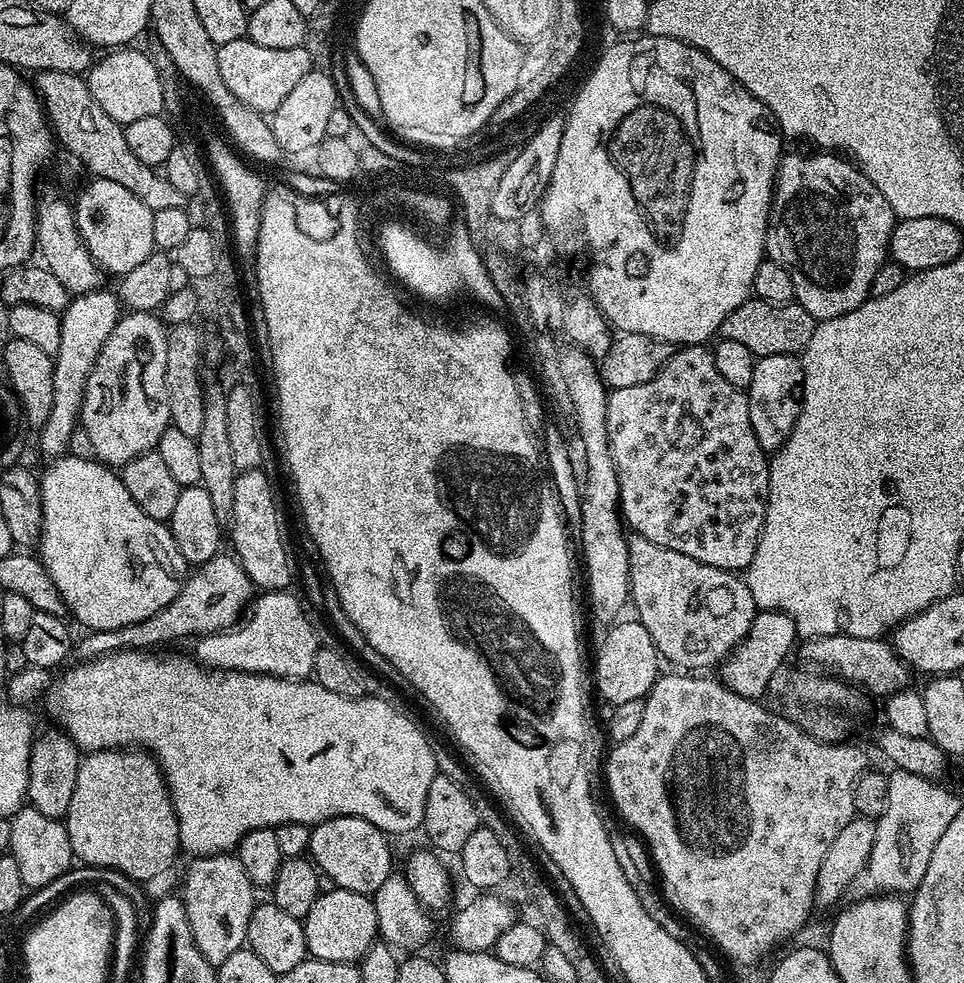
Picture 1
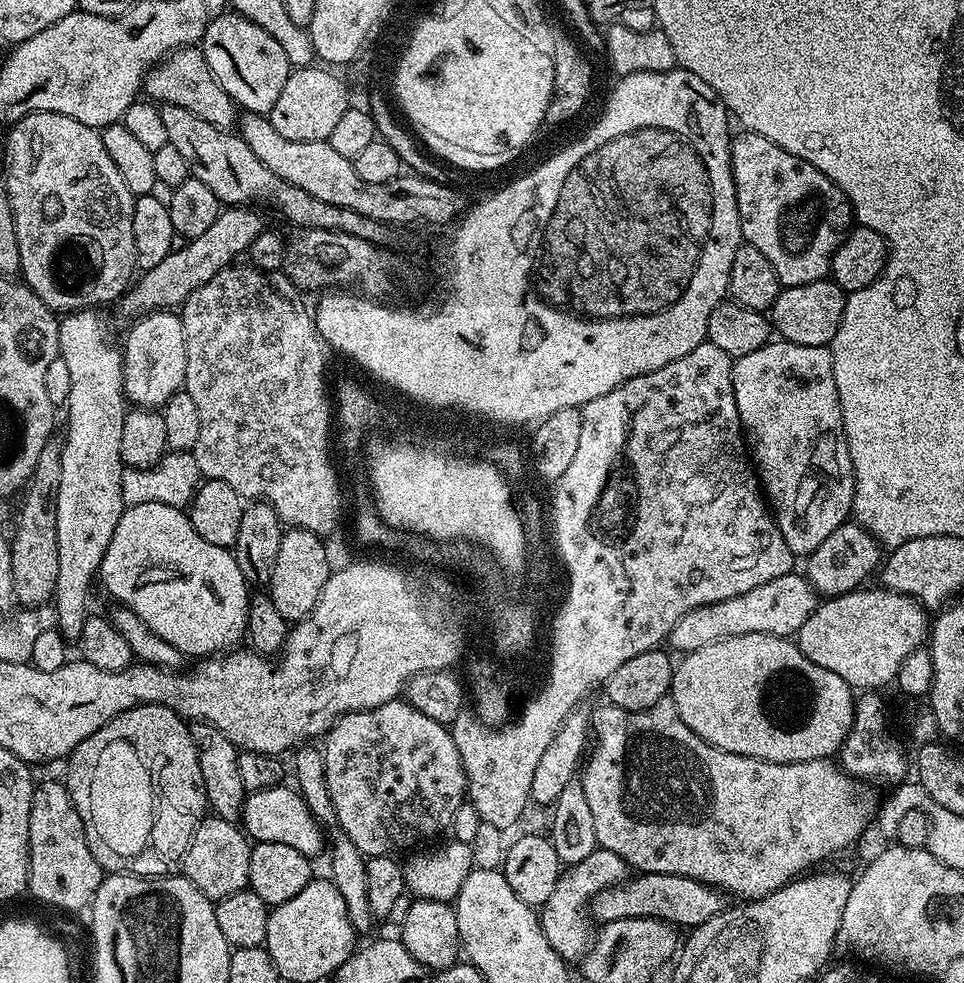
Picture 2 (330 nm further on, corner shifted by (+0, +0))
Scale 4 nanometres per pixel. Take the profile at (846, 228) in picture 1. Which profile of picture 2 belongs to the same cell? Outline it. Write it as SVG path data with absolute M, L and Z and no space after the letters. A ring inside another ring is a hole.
M741 132L732 138L732 177L741 237L766 254L781 285L802 286L825 279L832 270L834 250L854 227L851 202L810 162L774 146L762 132Z

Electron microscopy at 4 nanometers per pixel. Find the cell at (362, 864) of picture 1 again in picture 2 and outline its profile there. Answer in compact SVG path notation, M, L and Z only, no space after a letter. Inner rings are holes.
M292 786L247 793L242 813L242 827L253 841L282 842L282 846L291 846L293 850L298 850L298 854L309 858L316 858L316 855L326 848L325 829L314 818L314 814L310 814L299 791Z

